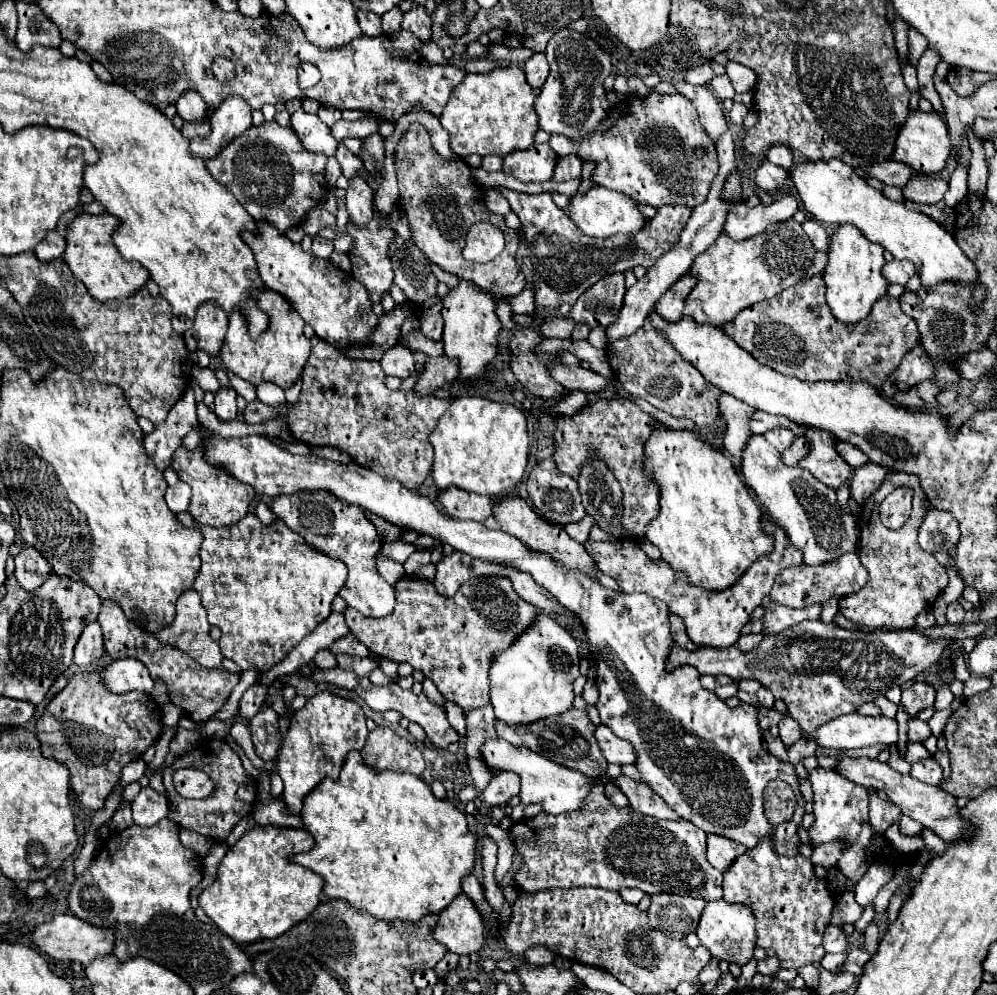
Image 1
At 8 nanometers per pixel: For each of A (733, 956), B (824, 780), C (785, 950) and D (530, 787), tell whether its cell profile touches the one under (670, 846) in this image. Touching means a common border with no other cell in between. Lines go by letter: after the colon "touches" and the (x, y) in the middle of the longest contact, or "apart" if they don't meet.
A: touches (714, 900)
B: apart
C: touches (722, 885)
D: touches (571, 812)

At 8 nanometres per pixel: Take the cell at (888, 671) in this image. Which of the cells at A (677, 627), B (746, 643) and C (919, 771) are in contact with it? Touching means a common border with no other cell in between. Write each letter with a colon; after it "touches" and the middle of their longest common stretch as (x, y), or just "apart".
A: touches (685, 648)
B: touches (750, 649)
C: apart

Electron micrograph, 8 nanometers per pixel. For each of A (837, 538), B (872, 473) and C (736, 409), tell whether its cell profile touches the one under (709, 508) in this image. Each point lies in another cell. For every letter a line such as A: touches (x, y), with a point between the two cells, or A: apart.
A: touches (751, 492)
B: apart
C: touches (733, 464)

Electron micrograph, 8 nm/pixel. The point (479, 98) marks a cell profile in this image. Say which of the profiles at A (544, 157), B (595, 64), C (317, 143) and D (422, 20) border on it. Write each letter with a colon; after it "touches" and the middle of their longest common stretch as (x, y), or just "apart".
A: touches (519, 148)
B: touches (535, 108)
C: apart
D: apart

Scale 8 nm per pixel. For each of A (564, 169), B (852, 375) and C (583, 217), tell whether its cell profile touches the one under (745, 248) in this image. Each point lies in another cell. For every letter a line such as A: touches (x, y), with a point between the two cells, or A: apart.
A: apart
B: touches (762, 301)
C: apart

